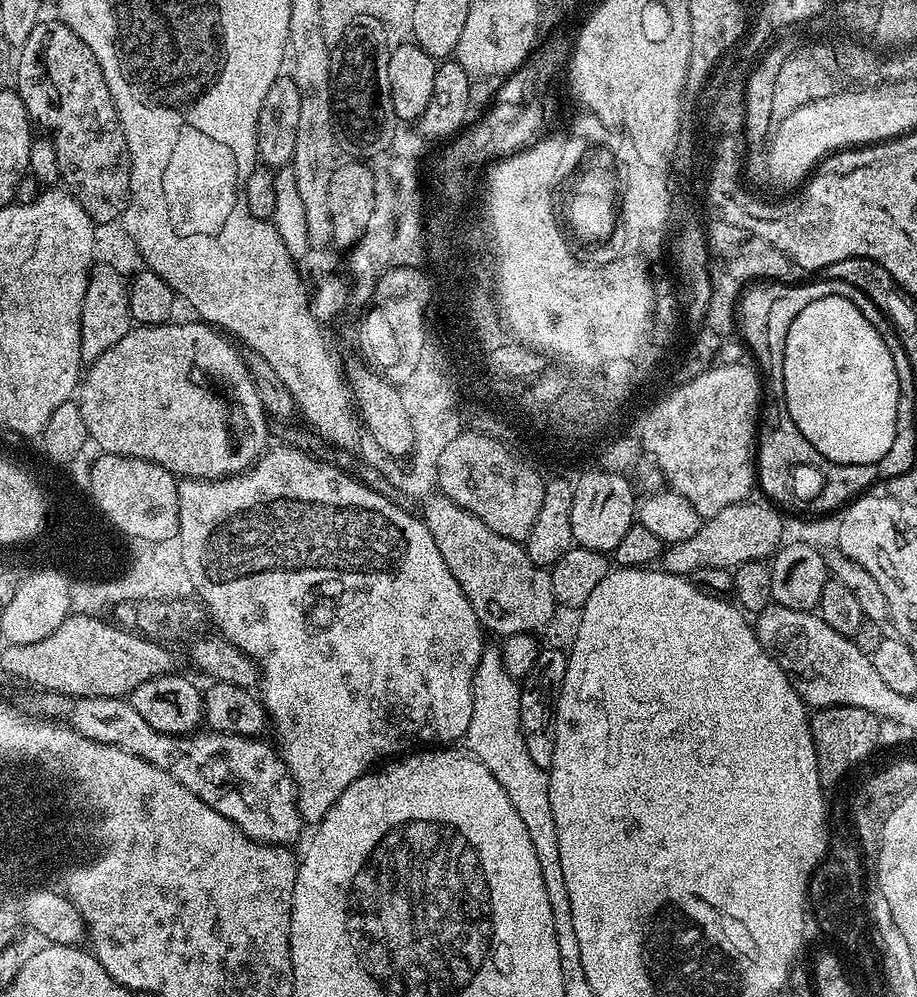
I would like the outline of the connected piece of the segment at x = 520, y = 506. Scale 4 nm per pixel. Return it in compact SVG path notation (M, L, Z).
M464 436L444 452L440 460L440 475L435 483L444 484L444 495L453 504L482 518L482 522L486 522L494 534L502 534L517 542L527 541L534 518L538 518L538 510L542 510L546 483L536 479L530 466L522 465L519 458L508 455L492 440Z

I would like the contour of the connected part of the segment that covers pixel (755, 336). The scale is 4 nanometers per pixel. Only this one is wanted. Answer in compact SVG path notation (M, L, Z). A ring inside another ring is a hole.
M817 278L813 284L808 283L800 282L793 286L760 282L749 287L738 301L738 336L750 353L756 371L760 373L762 389L758 443L754 449L758 488L759 491L761 488L769 496L767 499L776 506L783 506L787 500L790 500L786 498L790 494L792 508L794 494L808 496L818 492L820 482L816 482L816 470L810 468L812 464L816 464L816 458L810 452L810 446L806 446L807 439L802 434L802 430L790 424L786 416L782 414L778 416L778 412L774 412L772 416L772 408L786 406L784 359L786 358L786 334L790 334L790 322L794 322L794 318L798 318L798 314L802 314L802 310L806 310L810 302L827 295L830 286L829 281L823 278ZM788 472L790 472L790 492L788 492Z

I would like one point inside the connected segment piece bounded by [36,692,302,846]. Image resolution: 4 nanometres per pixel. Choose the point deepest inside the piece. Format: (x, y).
(246, 781)

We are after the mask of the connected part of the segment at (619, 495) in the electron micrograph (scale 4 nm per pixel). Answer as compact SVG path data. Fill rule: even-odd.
M589 470L579 481L575 481L572 493L574 506L570 506L570 526L572 539L581 548L589 548L595 552L605 554L615 553L619 549L622 538L626 538L626 530L630 530L638 516L638 496L632 493L632 484L627 475L619 472L606 472L603 470Z

